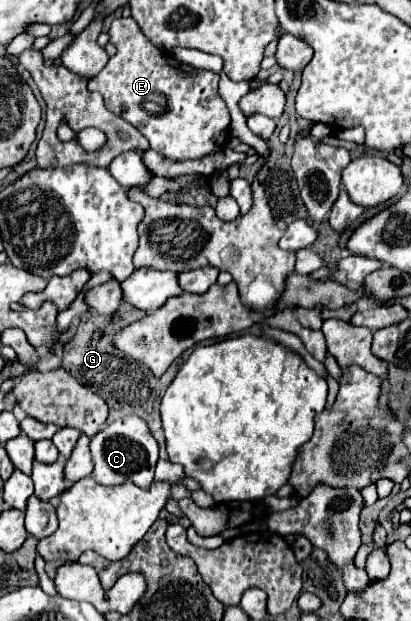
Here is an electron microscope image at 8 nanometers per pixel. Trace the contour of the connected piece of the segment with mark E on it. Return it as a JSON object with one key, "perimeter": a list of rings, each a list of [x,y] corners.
{"perimeter":[[[133,18],[113,20],[107,34],[117,54],[89,80],[87,88],[99,92],[113,114],[133,124],[155,152],[173,162],[201,160],[219,152],[229,138],[229,110],[217,94],[219,74],[197,70],[155,48]]]}

